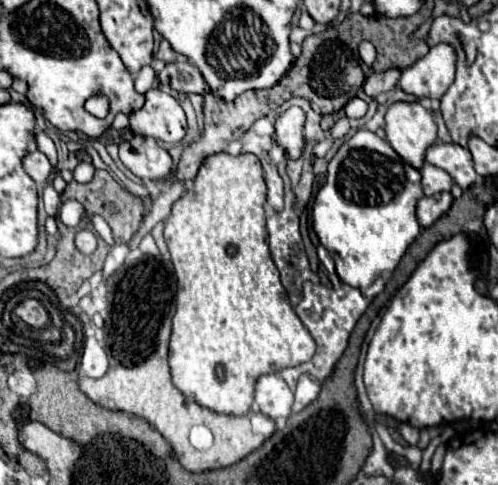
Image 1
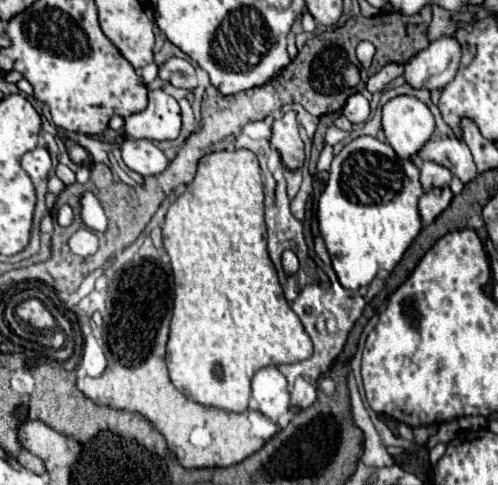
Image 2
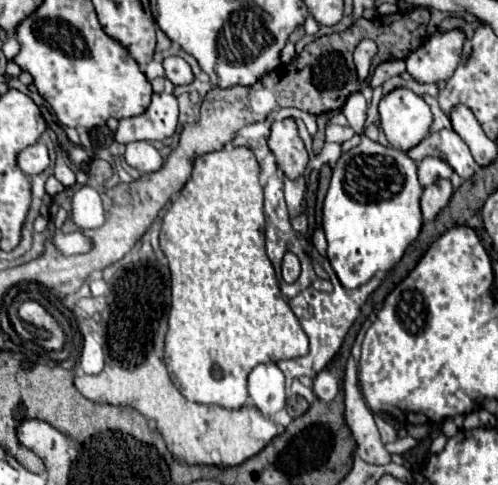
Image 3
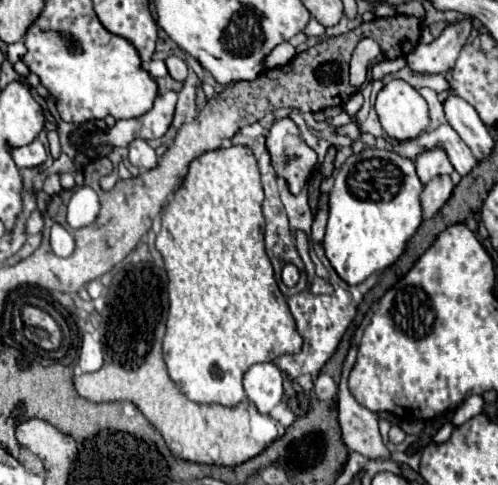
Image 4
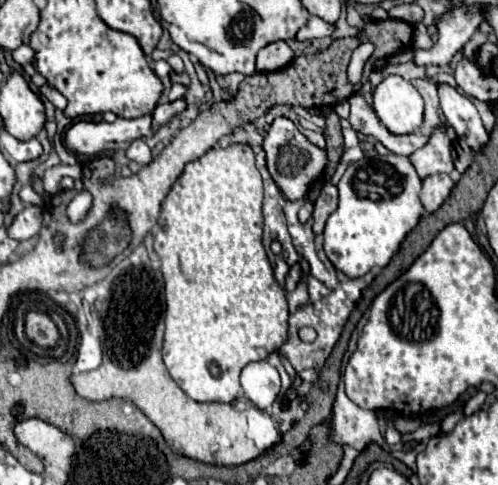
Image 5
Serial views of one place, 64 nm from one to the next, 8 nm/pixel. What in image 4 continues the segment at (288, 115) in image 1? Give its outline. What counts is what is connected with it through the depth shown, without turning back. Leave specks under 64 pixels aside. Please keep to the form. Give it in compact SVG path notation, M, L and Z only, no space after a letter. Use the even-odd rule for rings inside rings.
M290 118L276 120L266 136L266 148L278 178L284 178L292 194L300 194L310 174L316 170L318 154L306 146L298 126Z

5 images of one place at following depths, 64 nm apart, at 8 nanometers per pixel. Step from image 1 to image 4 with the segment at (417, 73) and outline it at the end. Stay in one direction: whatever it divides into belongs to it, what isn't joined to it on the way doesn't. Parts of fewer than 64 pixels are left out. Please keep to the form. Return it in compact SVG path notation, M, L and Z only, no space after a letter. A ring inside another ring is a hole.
M464 18L454 24L448 24L442 34L432 44L418 44L408 56L406 62L414 72L426 72L426 74L438 74L448 72L462 46L466 44L468 36L472 32L472 20Z

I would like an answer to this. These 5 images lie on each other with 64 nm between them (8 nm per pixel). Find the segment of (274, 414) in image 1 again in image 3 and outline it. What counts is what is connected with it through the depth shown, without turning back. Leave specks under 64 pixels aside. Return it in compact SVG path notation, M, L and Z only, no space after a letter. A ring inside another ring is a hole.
M260 364L248 376L248 394L254 406L264 414L272 416L286 404L284 374L276 364Z

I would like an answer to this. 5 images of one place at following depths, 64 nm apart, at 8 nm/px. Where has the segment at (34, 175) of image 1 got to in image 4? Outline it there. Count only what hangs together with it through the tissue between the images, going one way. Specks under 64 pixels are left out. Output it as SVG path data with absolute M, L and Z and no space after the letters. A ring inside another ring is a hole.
M38 138L32 144L26 144L20 148L10 148L10 154L12 154L16 166L20 166L20 168L34 168L46 160L46 150Z

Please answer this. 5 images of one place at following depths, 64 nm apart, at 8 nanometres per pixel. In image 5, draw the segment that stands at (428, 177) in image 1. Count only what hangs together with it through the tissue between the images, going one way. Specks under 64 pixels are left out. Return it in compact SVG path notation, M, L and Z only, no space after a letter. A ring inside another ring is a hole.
M442 122L440 126L436 126L428 138L428 142L412 152L410 164L416 168L420 178L438 174L438 172L446 172L450 174L454 170L454 160L452 160L452 148L458 140L458 134L452 126L448 126L446 122Z

